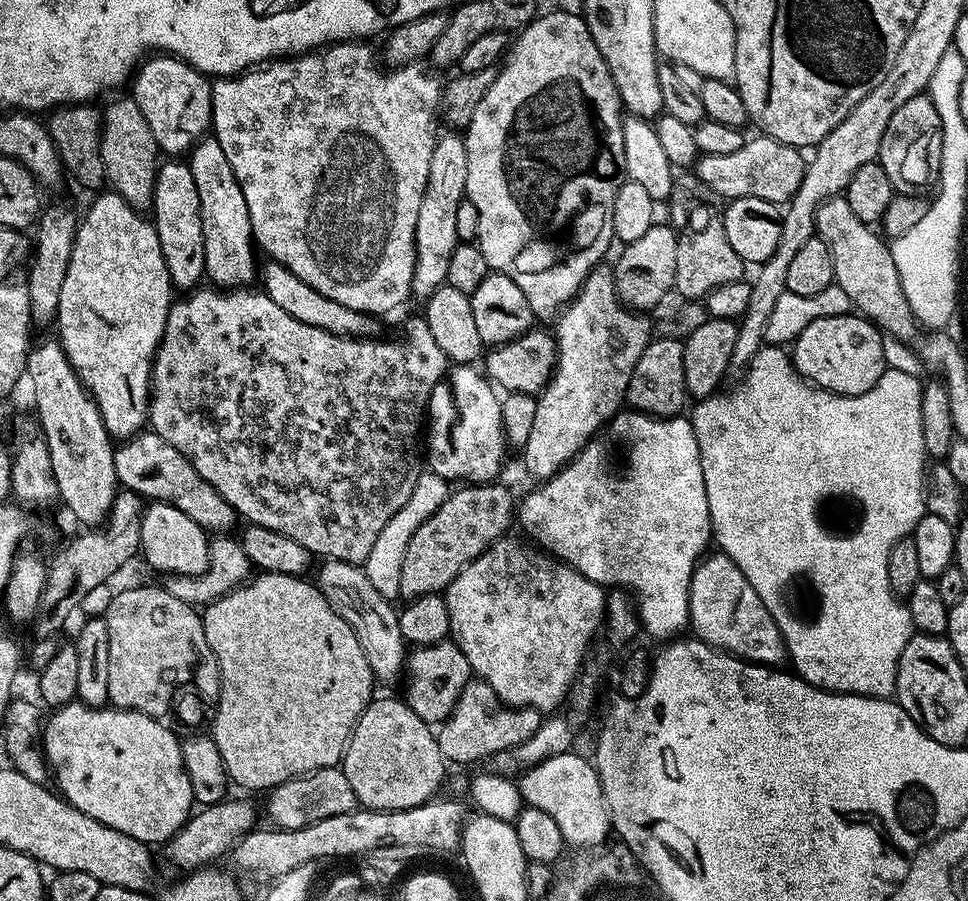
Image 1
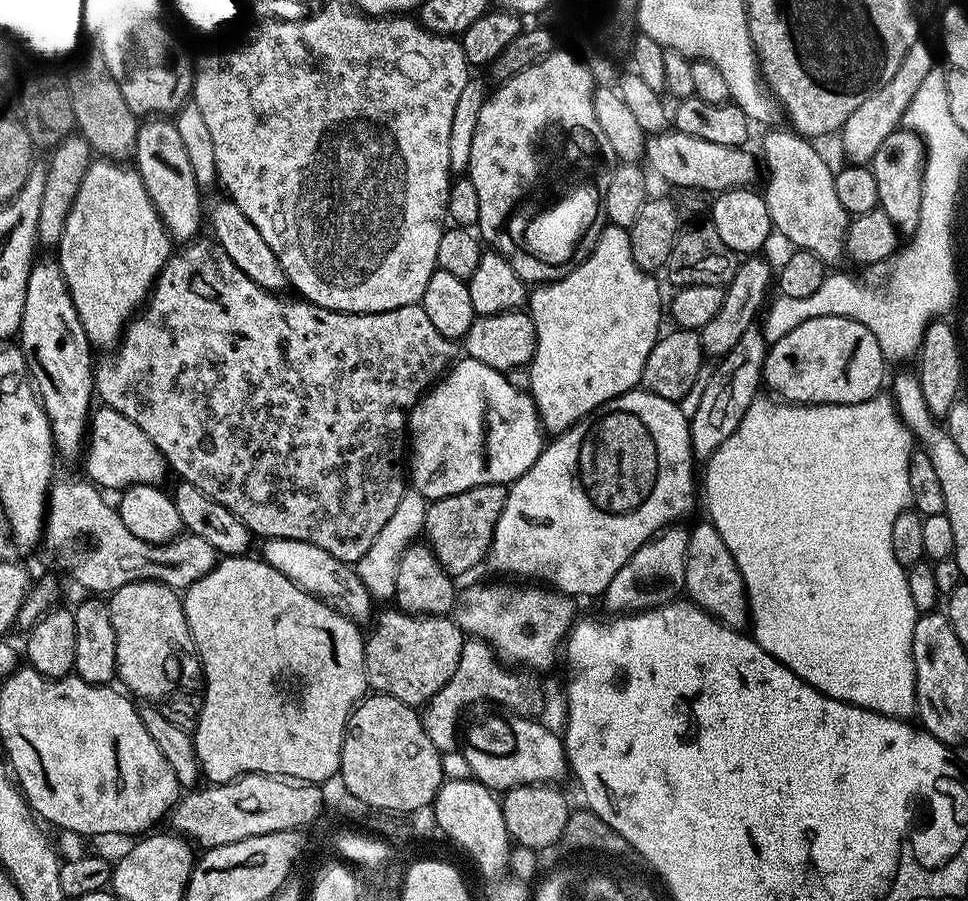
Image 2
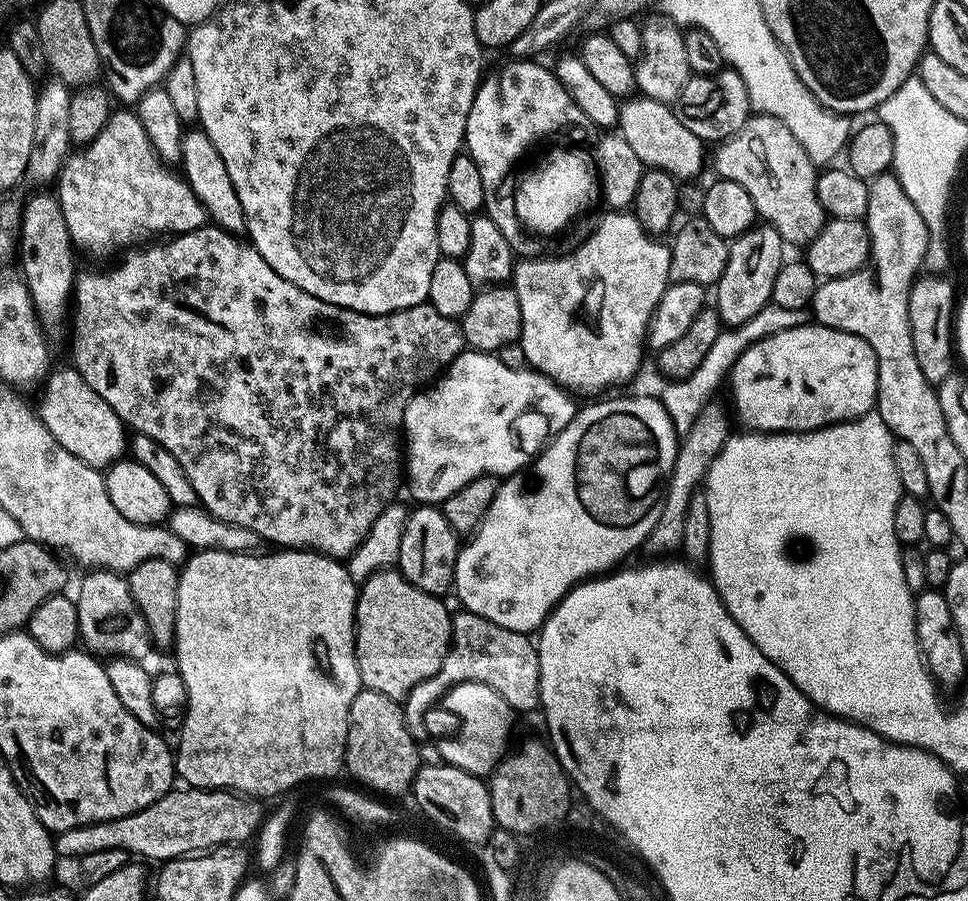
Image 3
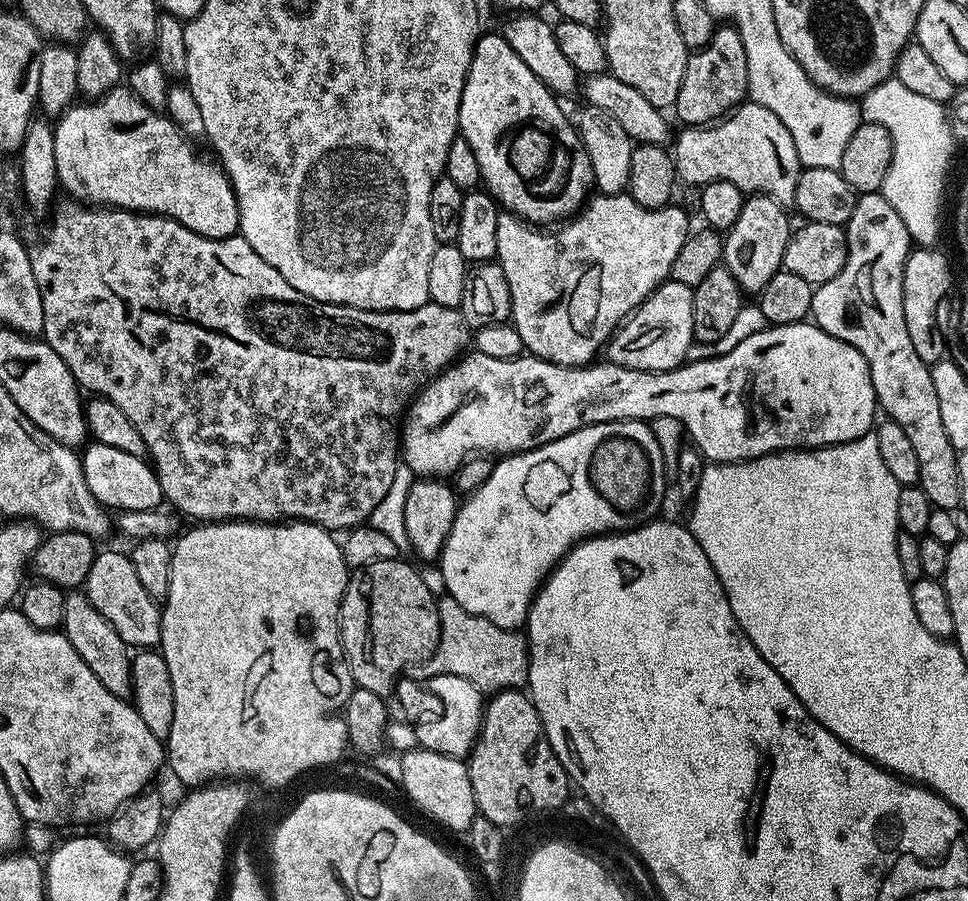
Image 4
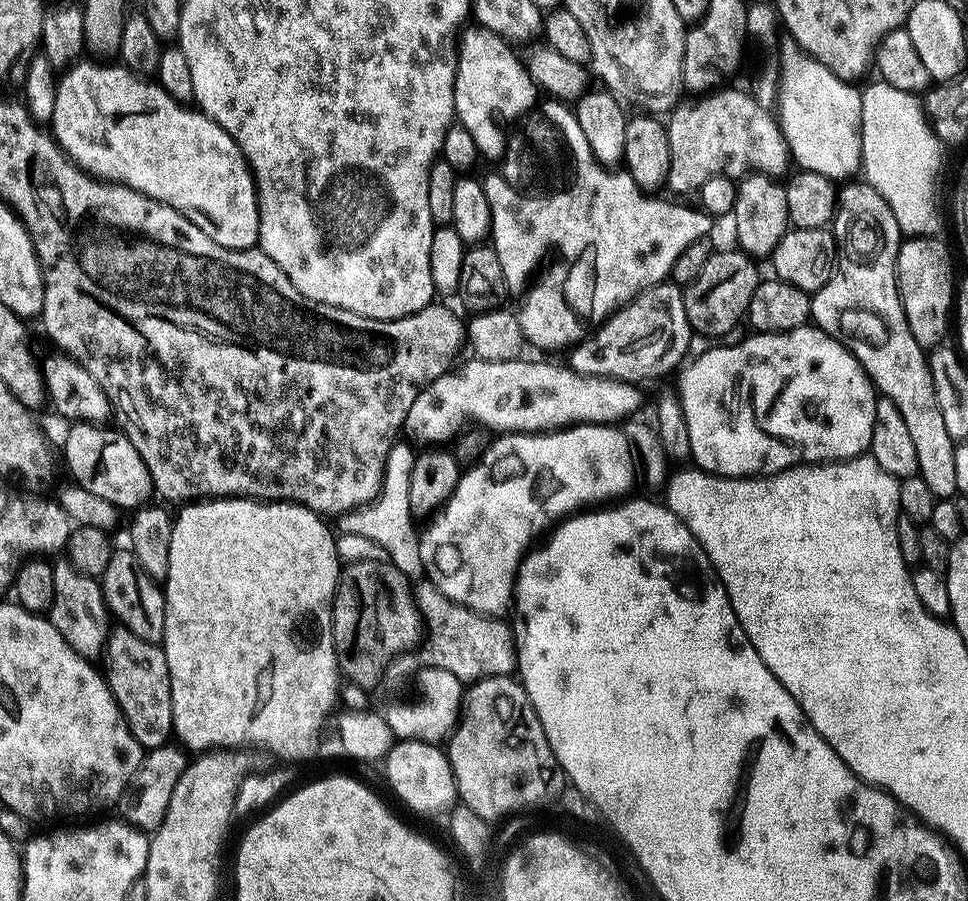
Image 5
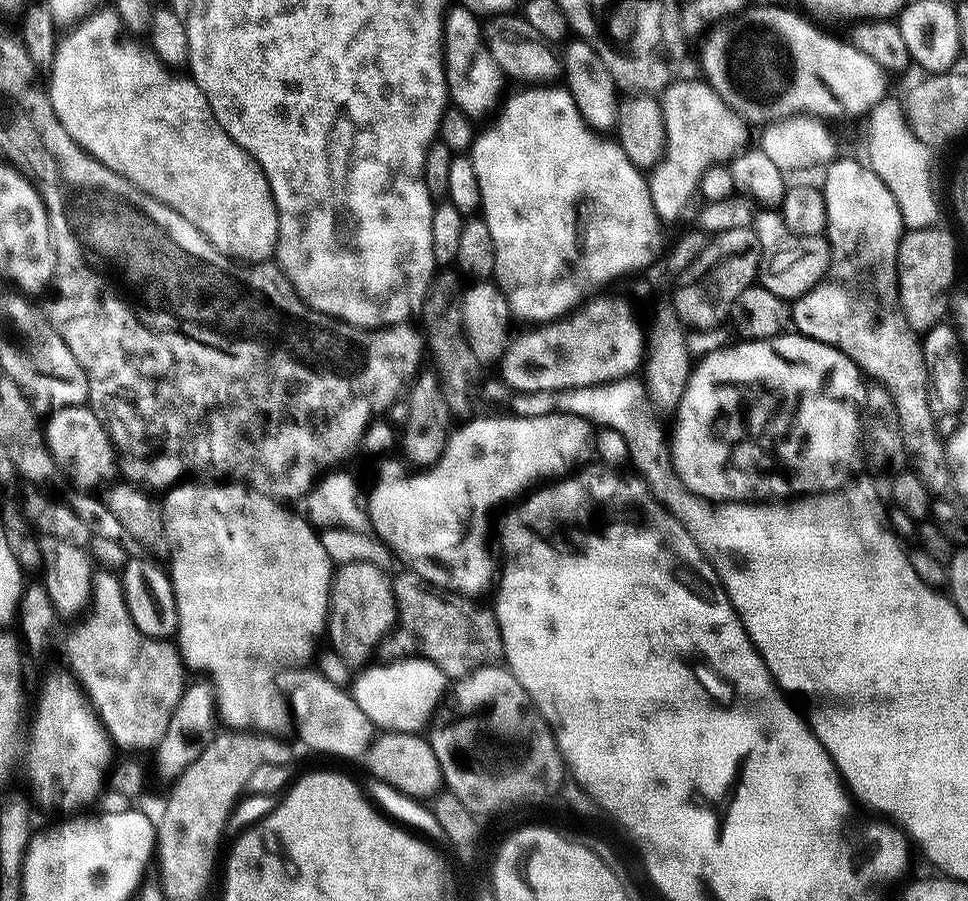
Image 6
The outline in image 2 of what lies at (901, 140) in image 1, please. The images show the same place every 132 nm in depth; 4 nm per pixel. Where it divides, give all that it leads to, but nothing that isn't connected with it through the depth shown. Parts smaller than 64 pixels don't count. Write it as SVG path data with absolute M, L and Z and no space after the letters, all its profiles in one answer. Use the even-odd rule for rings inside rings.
M898 130L878 146L878 154L870 161L874 183L878 186L878 207L890 218L897 233L911 234L916 231L922 210L922 182L926 153L924 142L911 130Z

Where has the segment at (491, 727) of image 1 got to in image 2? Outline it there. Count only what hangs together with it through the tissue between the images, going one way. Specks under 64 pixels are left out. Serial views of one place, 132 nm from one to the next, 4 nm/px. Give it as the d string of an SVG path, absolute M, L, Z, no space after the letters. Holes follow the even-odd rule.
M465 639L462 658L458 658L458 666L450 677L450 682L446 682L446 686L442 686L442 690L438 690L438 694L434 694L434 698L430 698L423 705L422 719L426 738L430 738L430 742L434 742L434 746L441 753L455 749L458 744L456 727L460 724L460 715L464 708L471 704L480 704L483 700L489 700L500 707L497 709L507 710L518 716L539 717L539 712L544 708L544 692L535 679L539 680L531 671L517 670L505 664L487 640Z

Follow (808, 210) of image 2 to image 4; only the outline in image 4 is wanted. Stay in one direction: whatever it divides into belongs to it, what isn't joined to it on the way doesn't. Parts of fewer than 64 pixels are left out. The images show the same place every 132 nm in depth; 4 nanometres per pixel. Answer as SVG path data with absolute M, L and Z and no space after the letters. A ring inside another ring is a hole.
M745 102L715 124L684 126L679 130L681 132L676 140L676 148L674 147L674 159L677 177L685 185L703 186L715 180L725 180L738 186L745 194L769 196L785 206L795 201L798 178L802 171L798 150L794 148L790 130L786 130L786 126L782 126L782 122L778 122L776 115L766 110L766 106Z

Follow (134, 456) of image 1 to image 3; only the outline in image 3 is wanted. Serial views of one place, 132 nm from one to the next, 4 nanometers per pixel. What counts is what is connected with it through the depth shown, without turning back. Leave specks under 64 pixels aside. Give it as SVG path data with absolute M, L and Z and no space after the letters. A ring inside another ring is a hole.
M75 367L60 368L49 371L43 381L44 393L40 396L38 415L40 421L54 434L54 438L66 451L74 454L86 466L97 470L107 470L125 455L130 444L130 432L118 414L86 382L81 378Z

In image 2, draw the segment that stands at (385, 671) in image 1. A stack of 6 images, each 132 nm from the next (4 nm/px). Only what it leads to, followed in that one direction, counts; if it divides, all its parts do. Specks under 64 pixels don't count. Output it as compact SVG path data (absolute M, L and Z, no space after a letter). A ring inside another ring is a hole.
M267 537L258 552L259 559L265 560L278 574L286 574L290 582L294 582L302 590L306 590L312 596L335 608L343 616L355 620L357 625L364 626L364 623L371 621L374 616L372 607L374 601L372 595L366 590L362 578L358 578L353 565L334 558L322 546L314 546L310 542L298 542L298 538L274 538Z

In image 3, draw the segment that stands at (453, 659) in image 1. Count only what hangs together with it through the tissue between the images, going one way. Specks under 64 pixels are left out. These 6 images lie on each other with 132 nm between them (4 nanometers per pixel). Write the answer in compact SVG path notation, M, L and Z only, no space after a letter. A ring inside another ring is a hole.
M399 570L375 572L369 580L359 585L356 598L356 661L358 662L358 674L360 675L361 685L369 692L386 694L391 700L397 702L403 701L404 697L407 696L408 692L412 690L418 682L426 682L426 678L438 674L438 670L442 666L442 662L446 658L449 648L452 647L452 618L453 615L447 612L441 597L432 596L426 590L418 590L418 586L411 584Z

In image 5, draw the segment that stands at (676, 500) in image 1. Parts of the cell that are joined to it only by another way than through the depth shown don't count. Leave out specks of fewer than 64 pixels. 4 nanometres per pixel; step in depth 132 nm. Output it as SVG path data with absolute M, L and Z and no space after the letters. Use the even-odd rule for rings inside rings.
M577 424L571 428L547 434L497 435L493 439L491 446L484 451L484 455L461 475L458 486L450 499L445 501L443 507L427 521L427 524L429 523L428 529L425 532L421 531L419 533L424 576L431 580L434 587L442 590L442 594L446 594L446 598L450 598L459 604L465 604L467 608L473 608L475 612L481 612L483 616L503 617L505 615L503 612L507 608L509 611L513 607L516 590L516 572L520 568L521 560L524 559L529 549L533 547L534 541L532 539L539 532L541 534L547 533L557 522L565 519L569 514L579 513L585 506L596 506L601 502L612 502L617 498L623 497L625 494L631 493L628 491L632 488L632 479L638 476L638 468L636 464L636 468L632 465L632 458L634 460L634 449L627 437L624 436L623 431L619 427L606 424Z

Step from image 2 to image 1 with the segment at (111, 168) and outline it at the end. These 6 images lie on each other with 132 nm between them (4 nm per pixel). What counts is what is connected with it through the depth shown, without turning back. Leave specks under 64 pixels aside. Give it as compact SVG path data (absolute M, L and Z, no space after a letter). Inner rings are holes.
M104 190L97 196L100 197L79 217L70 266L66 266L62 294L58 294L54 324L60 327L60 347L97 404L109 436L123 442L145 427L152 383L152 359L156 357L156 347L164 337L168 309L174 303L174 289L166 270L166 258L162 258L155 223L129 206L117 192Z

